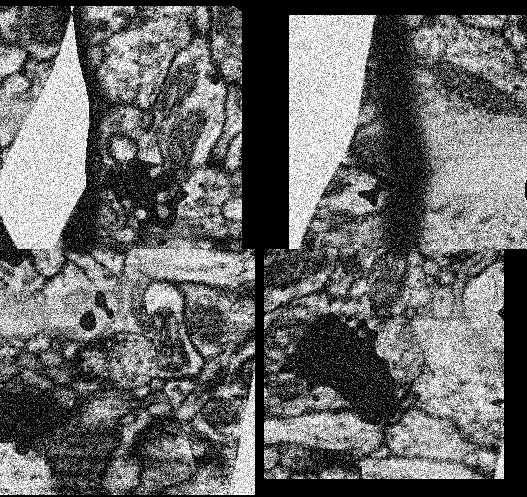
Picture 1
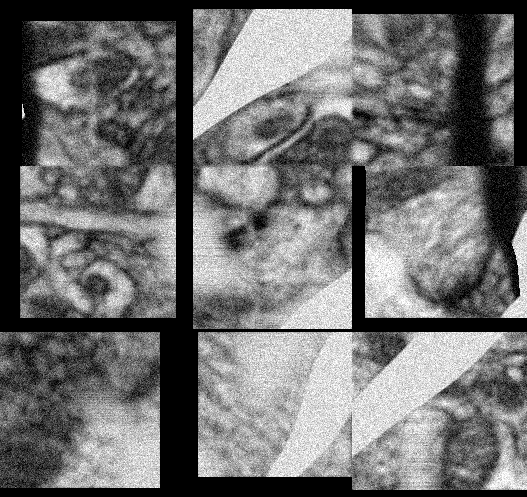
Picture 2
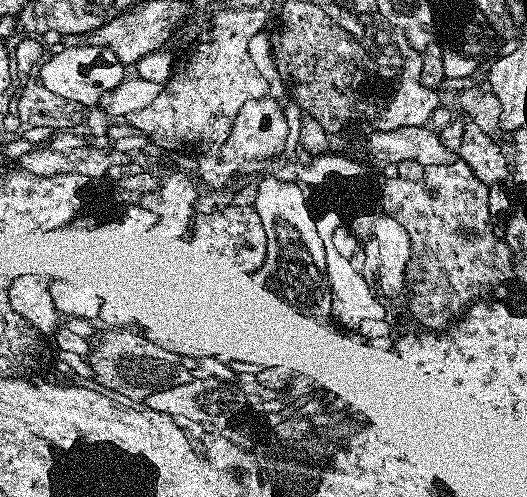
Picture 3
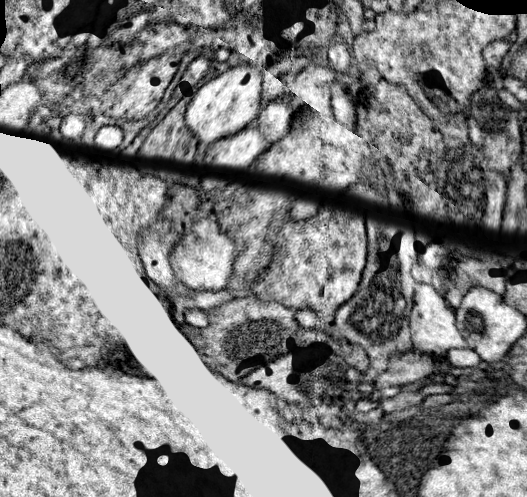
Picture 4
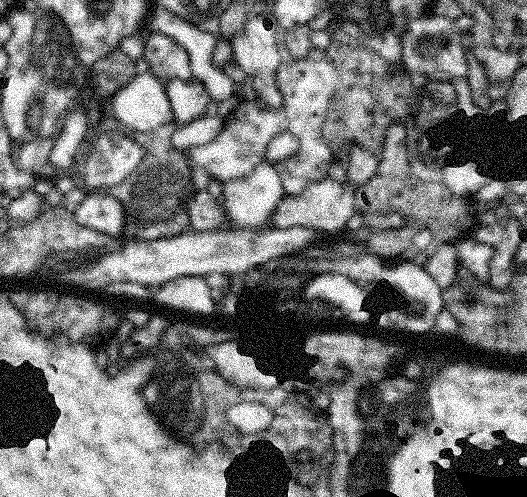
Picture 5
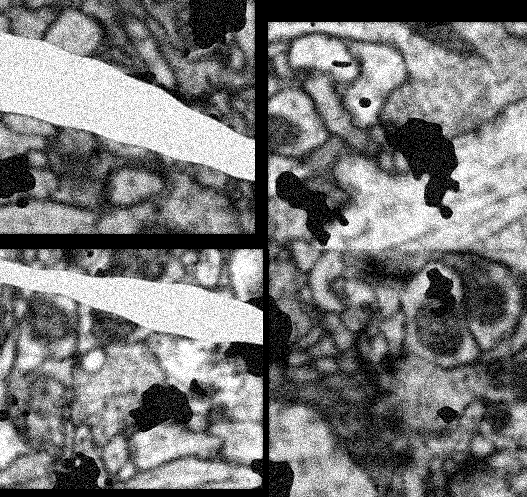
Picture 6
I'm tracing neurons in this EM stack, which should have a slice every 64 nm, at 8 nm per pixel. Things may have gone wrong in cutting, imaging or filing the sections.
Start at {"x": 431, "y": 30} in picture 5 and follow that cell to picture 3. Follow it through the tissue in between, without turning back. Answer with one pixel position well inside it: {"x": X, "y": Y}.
{"x": 401, "y": 4}

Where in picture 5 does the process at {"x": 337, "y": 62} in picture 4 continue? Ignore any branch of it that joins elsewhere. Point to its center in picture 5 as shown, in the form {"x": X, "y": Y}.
{"x": 299, "y": 38}

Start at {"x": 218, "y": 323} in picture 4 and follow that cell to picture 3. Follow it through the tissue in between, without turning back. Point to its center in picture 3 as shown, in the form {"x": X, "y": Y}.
{"x": 138, "y": 367}

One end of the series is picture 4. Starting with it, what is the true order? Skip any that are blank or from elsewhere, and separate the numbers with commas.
4, 3, 2, 1, 6, 5

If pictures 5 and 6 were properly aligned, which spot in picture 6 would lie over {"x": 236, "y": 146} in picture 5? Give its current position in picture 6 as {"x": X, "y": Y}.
{"x": 256, "y": 387}

